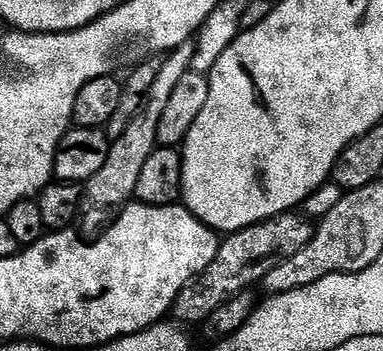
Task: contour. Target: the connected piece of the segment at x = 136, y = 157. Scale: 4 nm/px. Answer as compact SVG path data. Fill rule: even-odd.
M188 40L161 60L159 75L155 78L155 82L151 82L151 90L145 97L140 112L135 114L135 118L131 118L127 130L123 130L123 134L119 134L119 138L110 143L107 162L103 162L99 174L95 174L87 181L88 203L90 200L91 203L98 204L101 208L117 210L134 199L135 182L139 182L139 174L143 170L143 165L159 147L157 143L159 117L162 116L167 101L171 99L171 90L175 90L175 85L183 79L183 74L190 72L195 48L194 41Z

